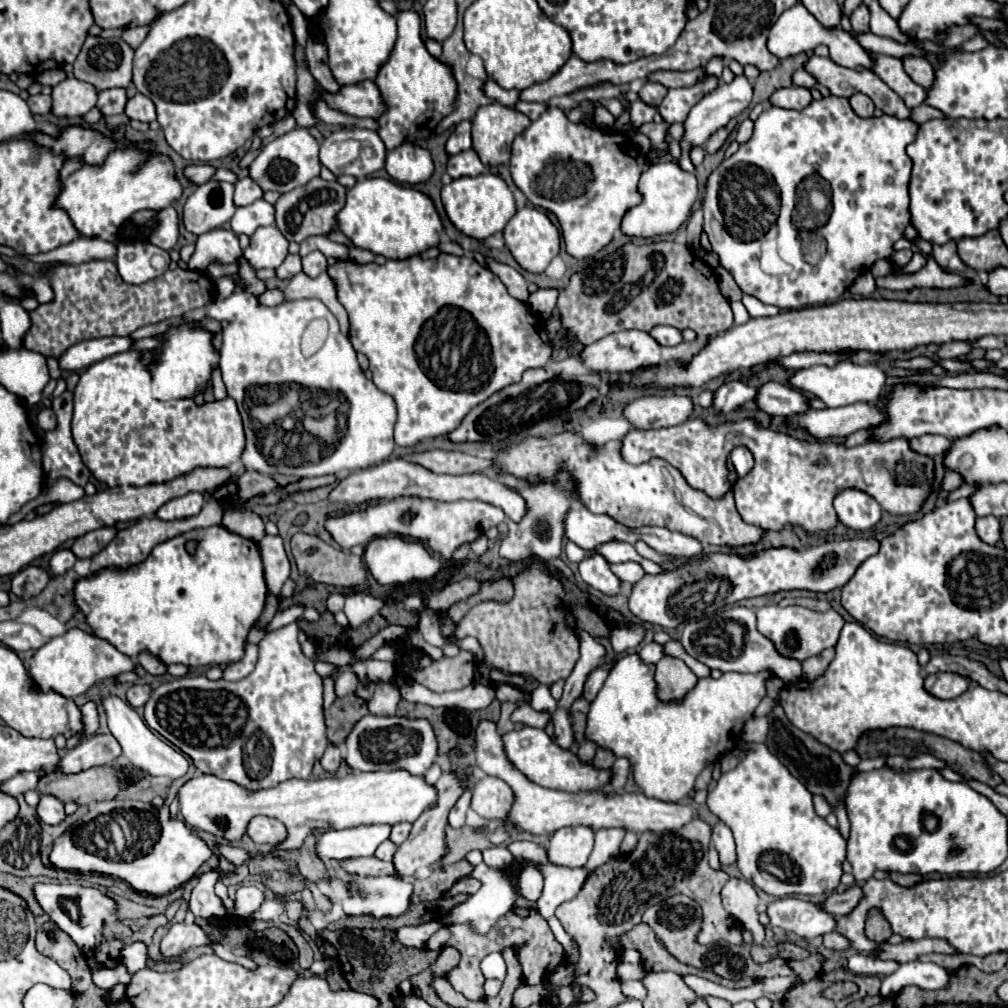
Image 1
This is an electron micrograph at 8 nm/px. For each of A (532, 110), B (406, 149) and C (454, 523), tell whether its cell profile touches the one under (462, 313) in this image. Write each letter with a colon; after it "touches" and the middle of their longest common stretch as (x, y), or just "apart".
A: apart
B: apart
C: apart

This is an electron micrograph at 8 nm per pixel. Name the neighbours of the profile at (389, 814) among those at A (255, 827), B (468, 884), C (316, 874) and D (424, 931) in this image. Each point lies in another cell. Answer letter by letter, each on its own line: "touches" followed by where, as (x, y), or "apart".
A: touches (275, 819)
B: apart
C: touches (304, 840)
D: apart

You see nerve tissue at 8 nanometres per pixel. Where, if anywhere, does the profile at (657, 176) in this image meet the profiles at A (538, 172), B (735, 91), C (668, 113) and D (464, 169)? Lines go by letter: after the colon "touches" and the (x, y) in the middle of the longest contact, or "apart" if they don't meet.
A: touches (640, 197)
B: touches (683, 169)
C: apart
D: apart

